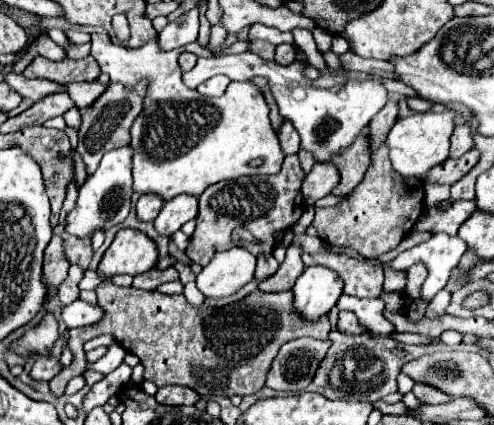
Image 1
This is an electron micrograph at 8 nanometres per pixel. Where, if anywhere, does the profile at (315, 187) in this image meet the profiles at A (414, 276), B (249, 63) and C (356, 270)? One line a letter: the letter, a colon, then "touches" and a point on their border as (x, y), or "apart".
A: apart
B: touches (325, 164)
C: apart

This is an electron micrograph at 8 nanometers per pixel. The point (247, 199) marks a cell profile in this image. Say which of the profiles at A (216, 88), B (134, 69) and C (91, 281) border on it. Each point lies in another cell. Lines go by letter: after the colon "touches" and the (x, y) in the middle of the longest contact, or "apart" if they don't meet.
A: apart
B: touches (243, 176)
C: apart

